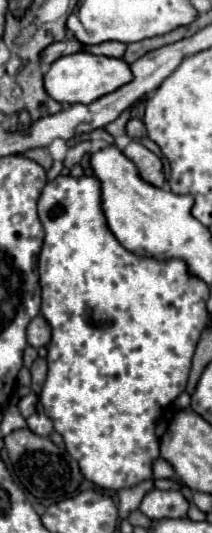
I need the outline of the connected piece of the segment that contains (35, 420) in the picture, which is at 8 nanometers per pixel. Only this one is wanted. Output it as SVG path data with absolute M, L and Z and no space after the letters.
M34 412L30 418L28 418L28 428L40 436L50 436L54 432L54 426L52 426L52 420L44 414L44 412Z

